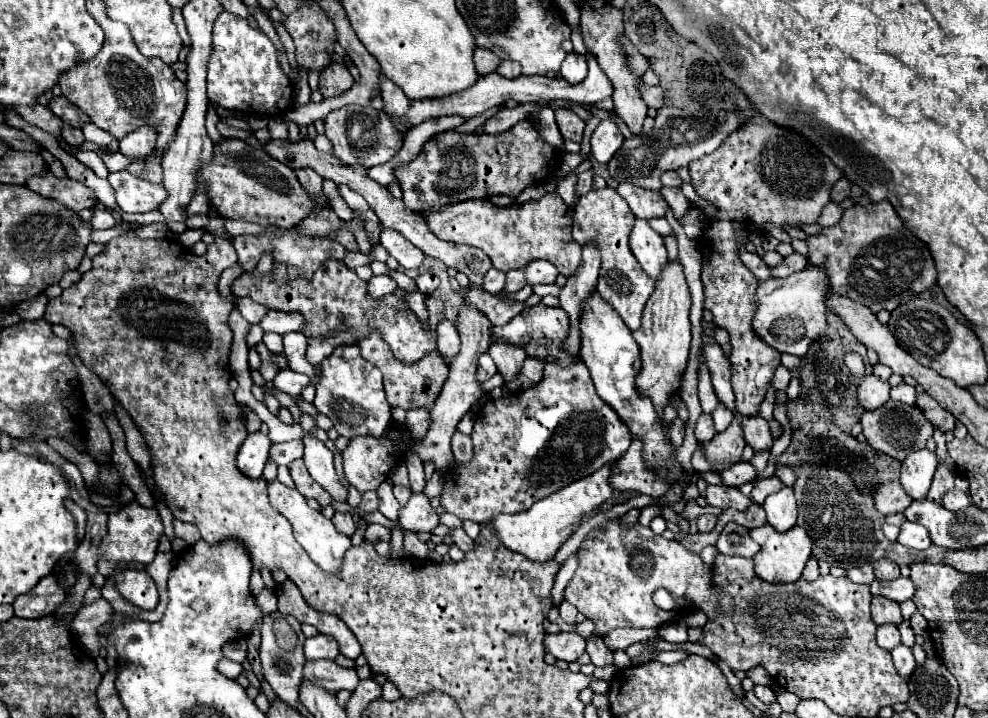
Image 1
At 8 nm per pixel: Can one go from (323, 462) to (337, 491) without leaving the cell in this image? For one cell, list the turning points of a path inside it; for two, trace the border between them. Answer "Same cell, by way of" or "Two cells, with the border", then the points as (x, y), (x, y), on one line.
Same cell, by way of (328, 475)

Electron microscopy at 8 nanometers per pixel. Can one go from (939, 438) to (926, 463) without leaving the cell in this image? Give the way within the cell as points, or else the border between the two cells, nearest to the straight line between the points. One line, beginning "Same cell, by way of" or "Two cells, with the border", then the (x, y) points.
Two cells, with the border (926, 499), (926, 496), (930, 491), (934, 474), (936, 473), (936, 468), (939, 464), (939, 460), (936, 457), (935, 452)

